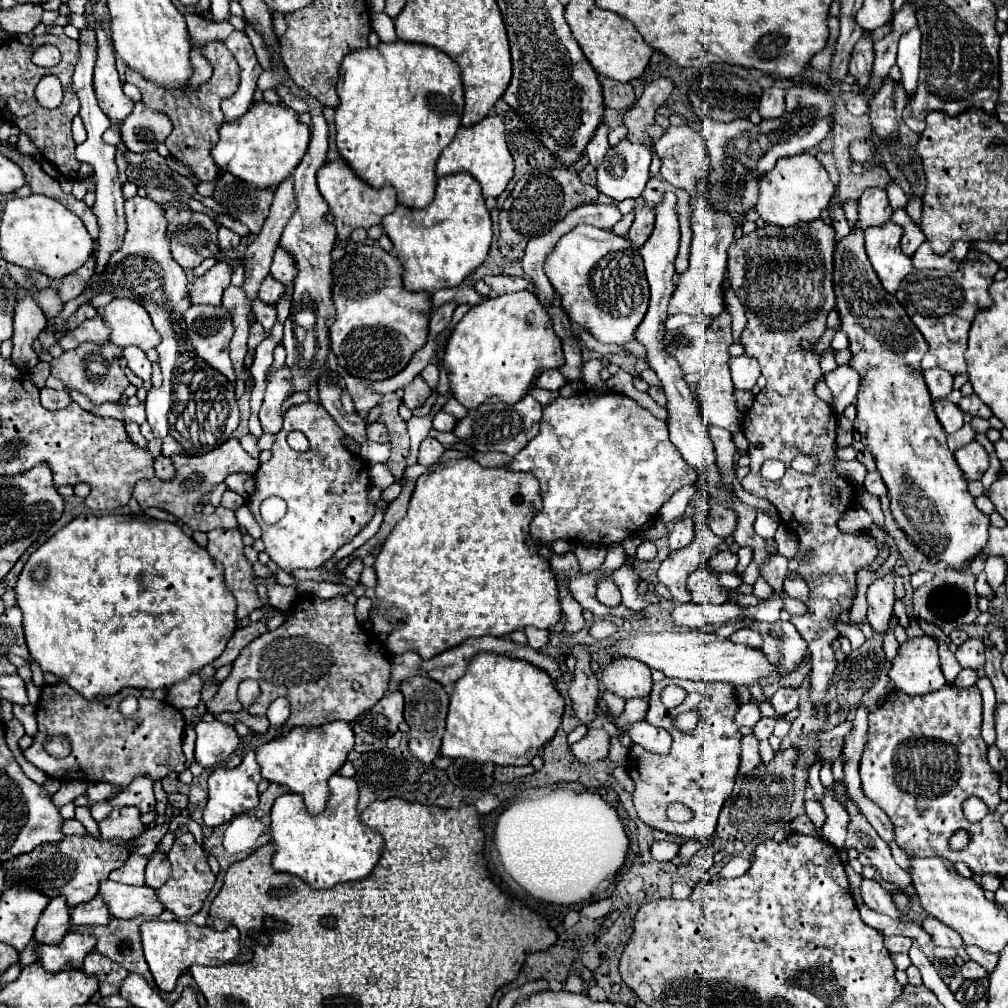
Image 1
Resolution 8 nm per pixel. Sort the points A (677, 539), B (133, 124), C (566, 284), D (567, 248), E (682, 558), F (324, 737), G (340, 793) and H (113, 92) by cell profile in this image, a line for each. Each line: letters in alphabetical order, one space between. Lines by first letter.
A
B
C D
E
F
G
H

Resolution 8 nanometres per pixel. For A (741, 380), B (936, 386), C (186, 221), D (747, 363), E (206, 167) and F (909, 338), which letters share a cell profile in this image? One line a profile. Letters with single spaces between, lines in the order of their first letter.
A D
B
C
E
F

